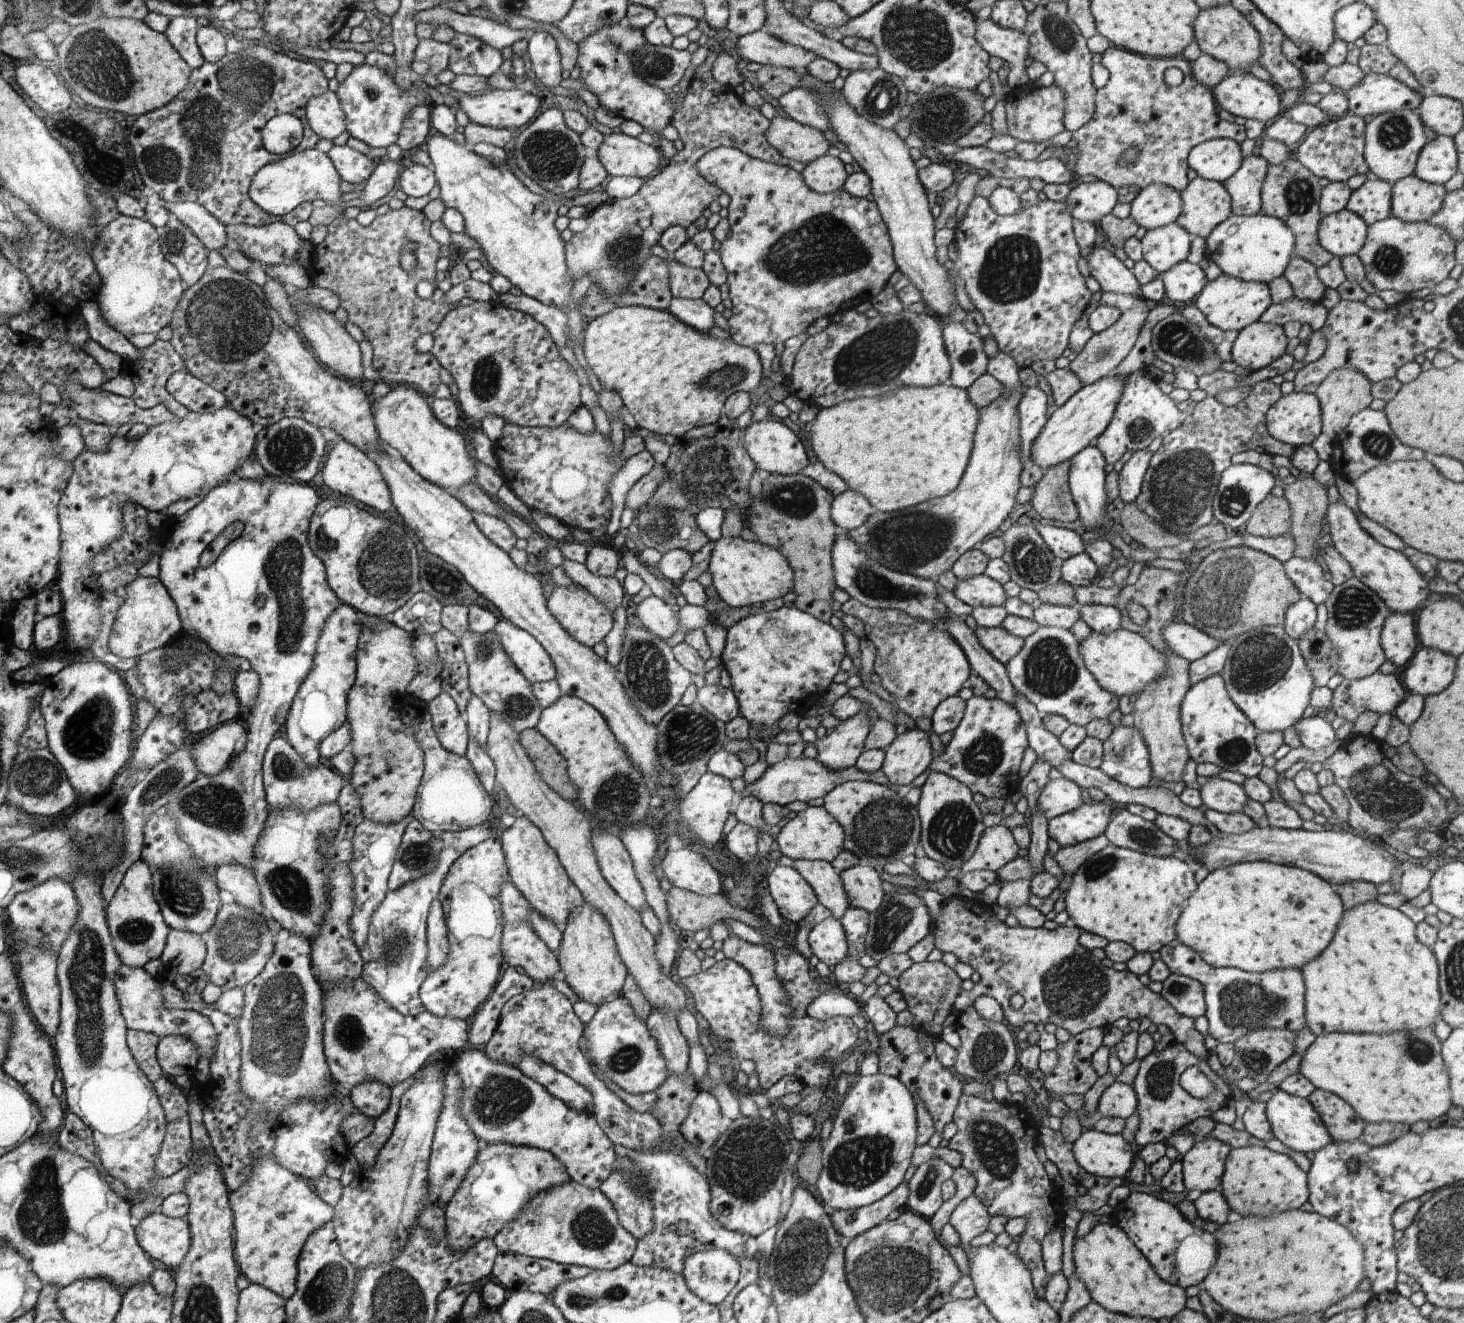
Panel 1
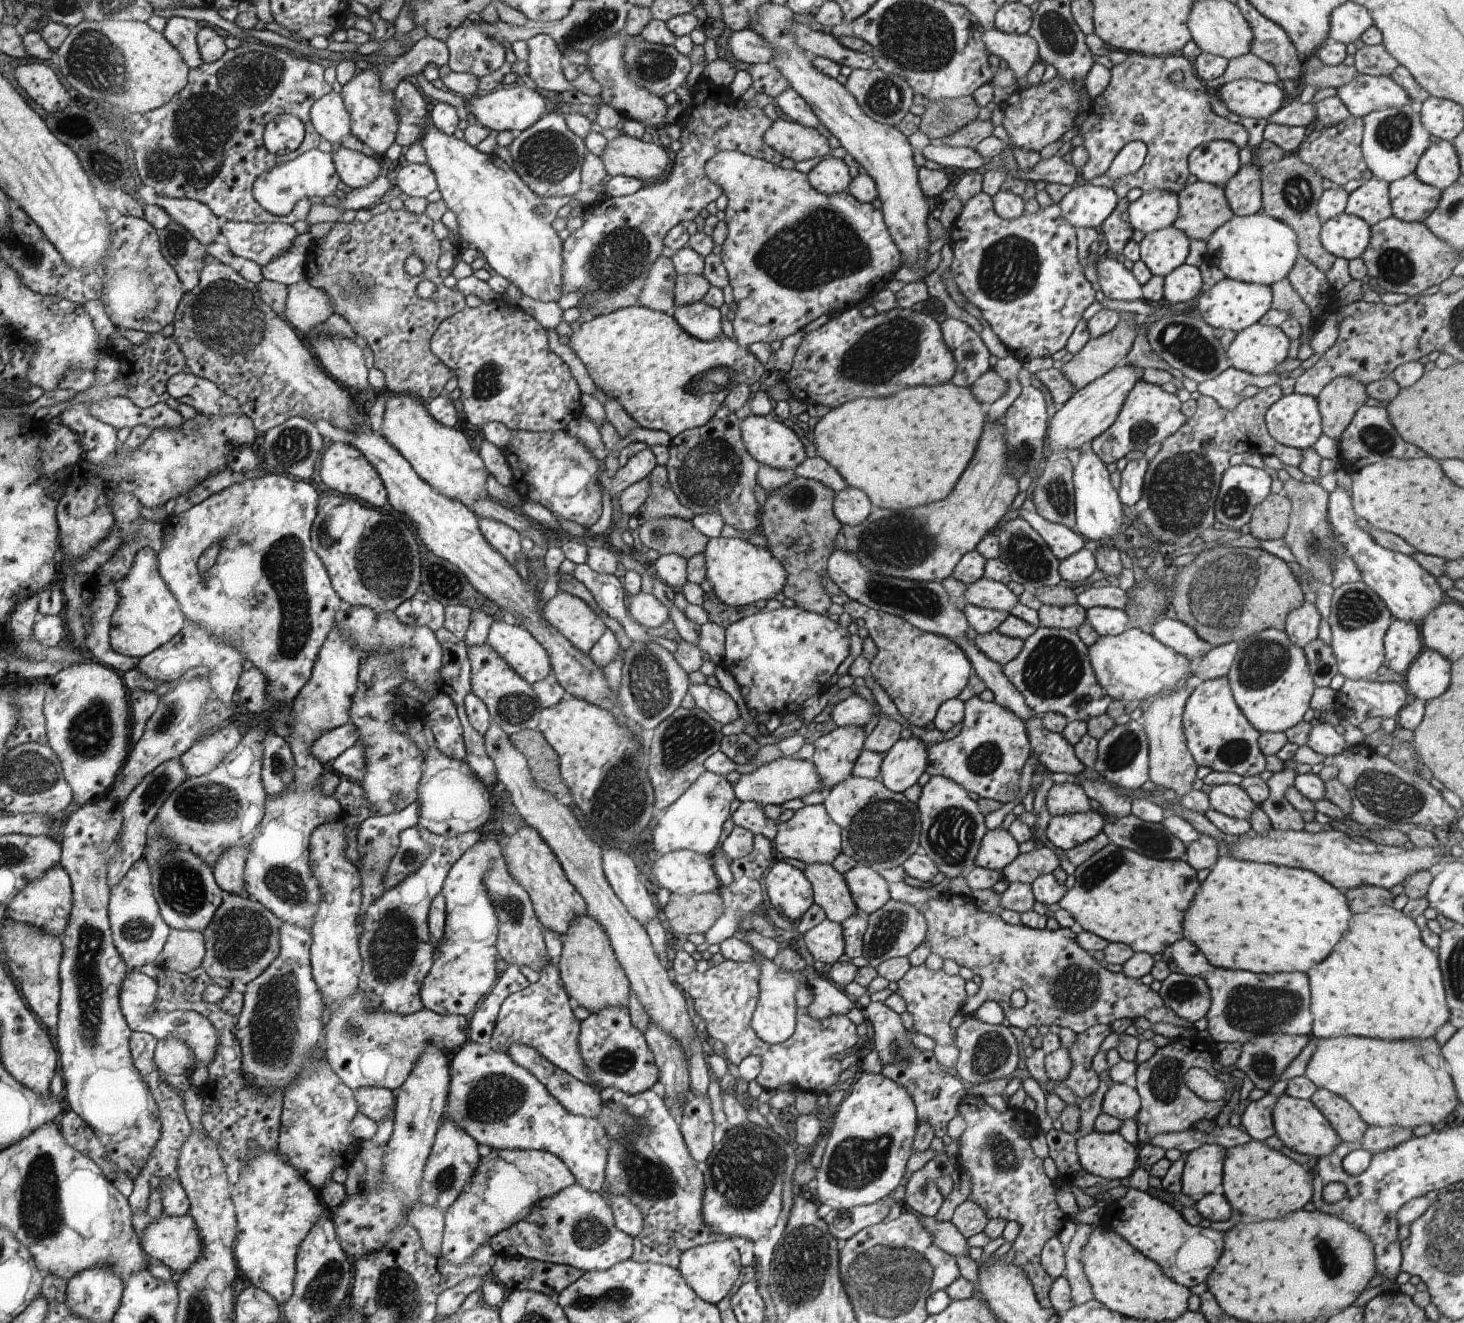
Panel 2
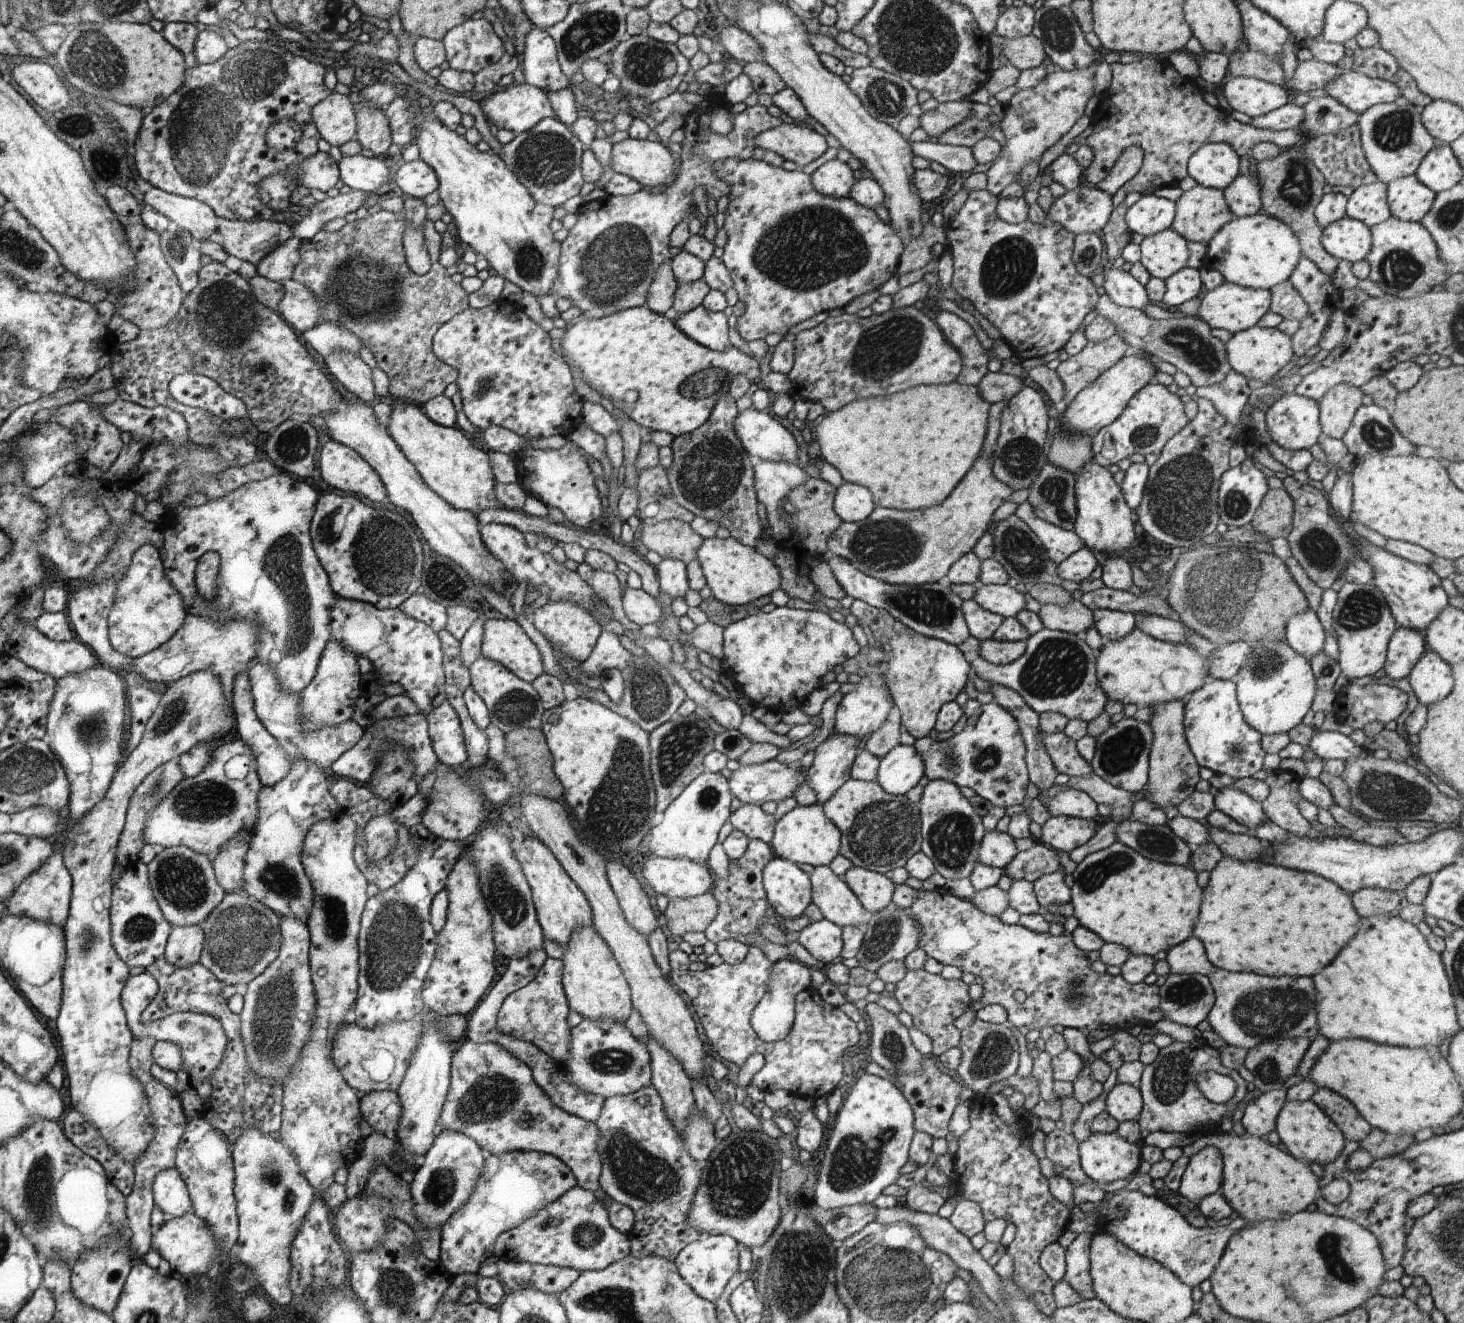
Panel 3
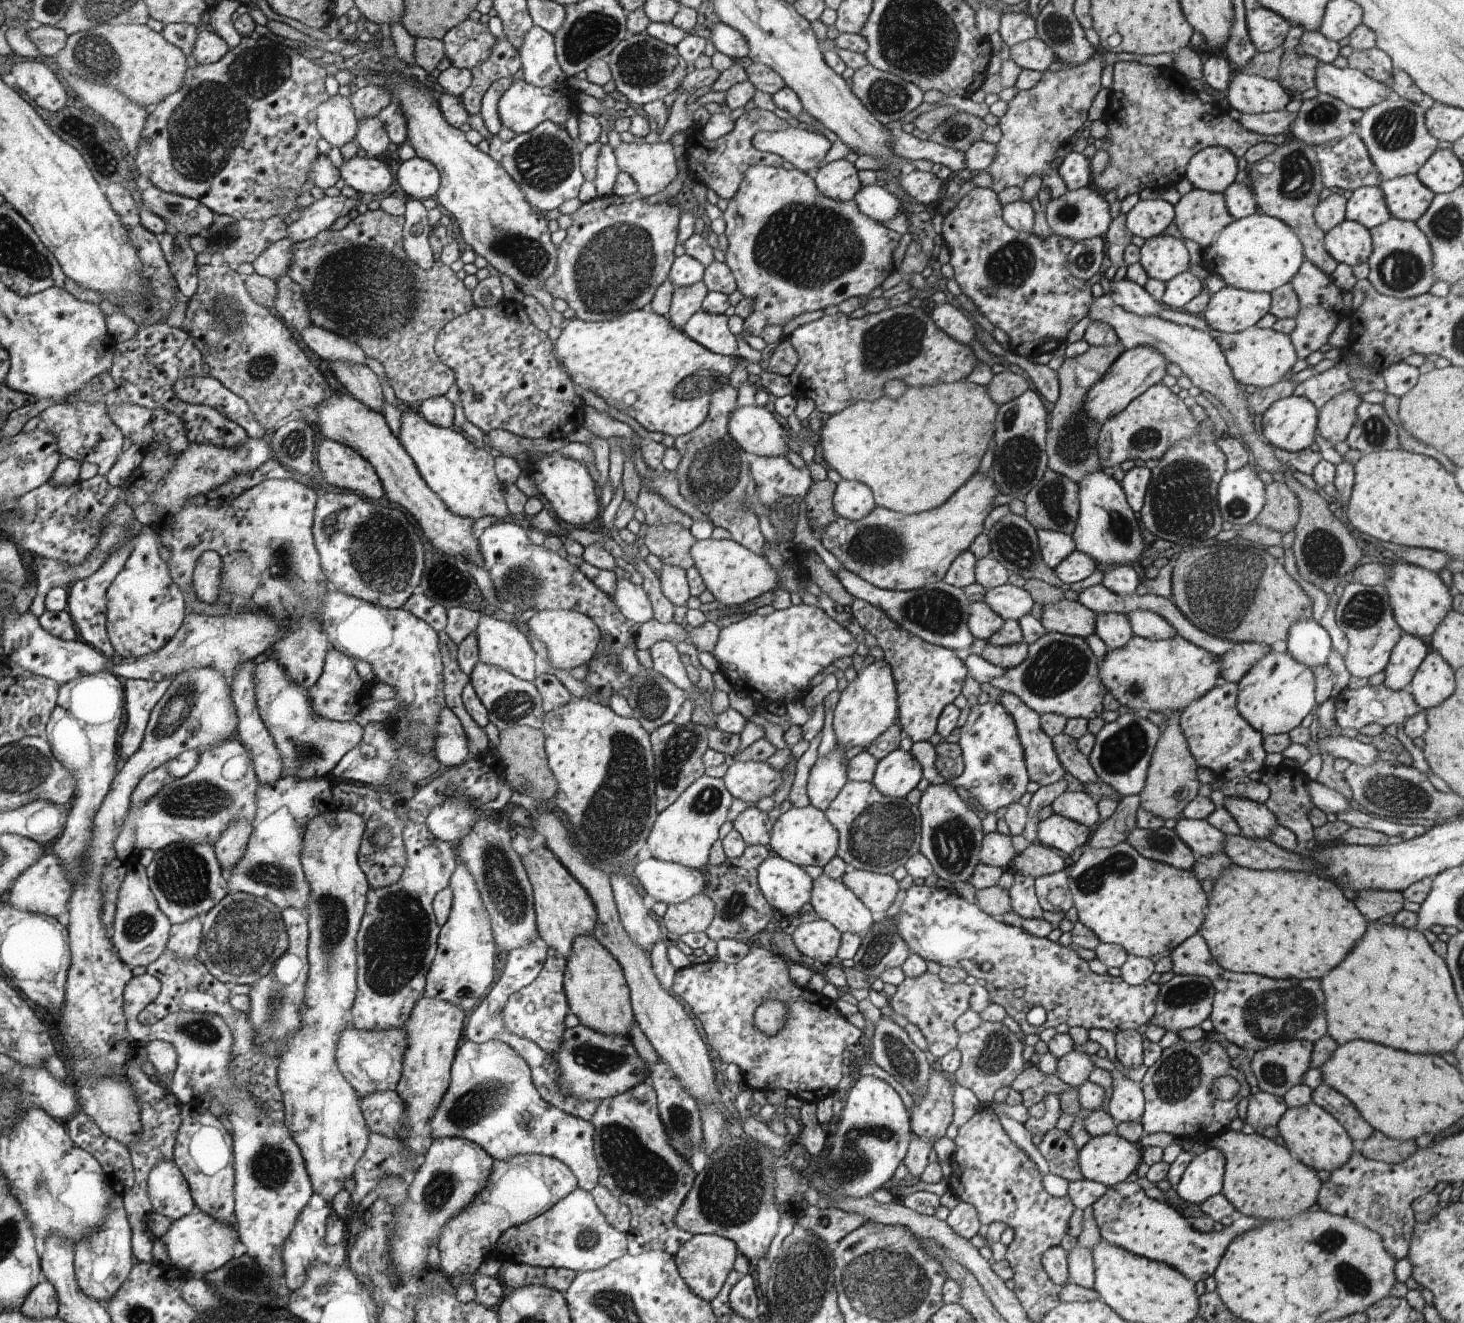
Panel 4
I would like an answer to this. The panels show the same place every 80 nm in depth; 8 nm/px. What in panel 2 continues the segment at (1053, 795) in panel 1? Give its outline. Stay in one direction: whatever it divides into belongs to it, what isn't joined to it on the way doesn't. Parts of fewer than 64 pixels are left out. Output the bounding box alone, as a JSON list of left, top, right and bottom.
[1045,781,1090,817]

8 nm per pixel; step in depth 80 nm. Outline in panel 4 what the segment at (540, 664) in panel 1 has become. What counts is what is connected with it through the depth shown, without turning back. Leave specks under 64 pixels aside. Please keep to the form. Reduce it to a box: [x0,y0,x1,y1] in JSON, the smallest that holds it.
[477,615,536,682]

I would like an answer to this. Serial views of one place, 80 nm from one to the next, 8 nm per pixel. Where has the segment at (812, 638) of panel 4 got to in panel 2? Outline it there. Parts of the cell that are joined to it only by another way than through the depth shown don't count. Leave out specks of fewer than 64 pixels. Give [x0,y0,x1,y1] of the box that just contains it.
[721,606,850,721]

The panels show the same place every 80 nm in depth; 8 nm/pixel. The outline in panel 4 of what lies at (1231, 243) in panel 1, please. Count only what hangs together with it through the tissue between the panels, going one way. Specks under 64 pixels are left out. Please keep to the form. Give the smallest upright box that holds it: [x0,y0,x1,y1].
[1202,213,1304,293]

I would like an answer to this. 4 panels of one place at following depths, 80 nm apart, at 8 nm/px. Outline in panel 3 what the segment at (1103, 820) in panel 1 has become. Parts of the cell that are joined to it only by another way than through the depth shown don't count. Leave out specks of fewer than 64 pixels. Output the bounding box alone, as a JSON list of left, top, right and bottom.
[1042,815,1097,852]

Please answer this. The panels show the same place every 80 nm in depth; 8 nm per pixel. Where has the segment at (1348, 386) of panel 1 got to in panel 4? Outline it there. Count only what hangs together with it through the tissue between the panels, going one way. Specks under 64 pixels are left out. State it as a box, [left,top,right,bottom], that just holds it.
[1317,389,1361,447]

